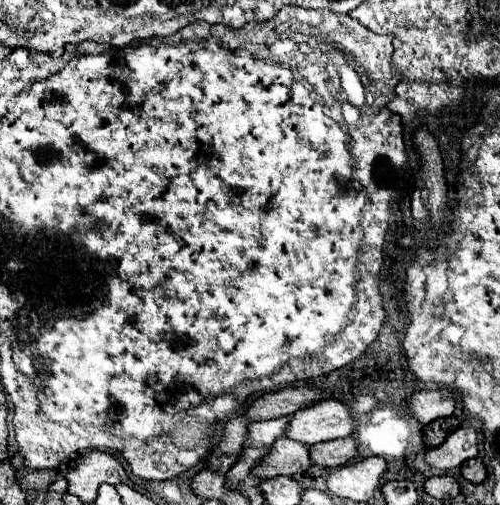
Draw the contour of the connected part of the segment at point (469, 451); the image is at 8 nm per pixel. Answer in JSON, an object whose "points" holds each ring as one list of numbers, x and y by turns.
{"points":[[457,428,453,430,445,442,437,448,429,448,425,452,425,462,439,470,449,470,461,466,465,460,477,456,477,432,473,428]]}

